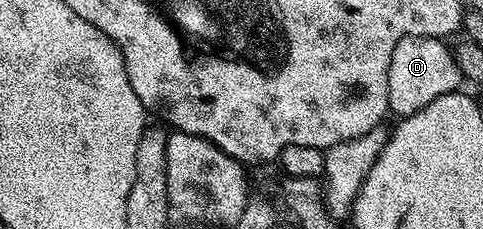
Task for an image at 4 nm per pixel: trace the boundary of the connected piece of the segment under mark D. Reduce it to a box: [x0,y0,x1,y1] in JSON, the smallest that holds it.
[388,37,464,118]

